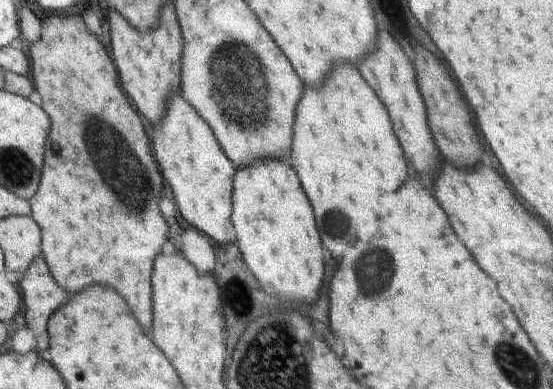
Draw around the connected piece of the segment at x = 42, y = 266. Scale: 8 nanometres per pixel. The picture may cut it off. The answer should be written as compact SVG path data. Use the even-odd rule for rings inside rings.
M44 254L19 280L27 306L26 322L36 335L38 352L47 355L52 343L50 321L54 313L70 302L70 292L58 284Z

